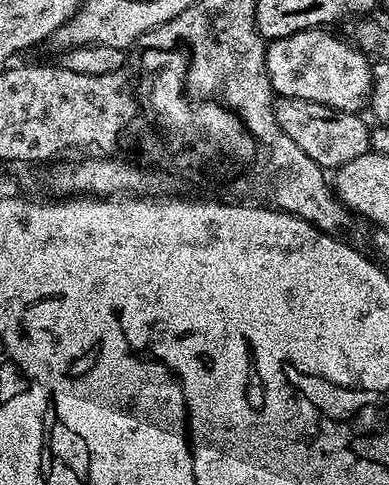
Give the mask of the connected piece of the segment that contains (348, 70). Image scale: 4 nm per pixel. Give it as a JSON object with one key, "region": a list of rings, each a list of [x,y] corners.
{"region":[[[312,27],[272,40],[265,48],[267,77],[278,96],[315,101],[340,111],[360,112],[360,107],[368,104],[369,90],[373,88],[370,60],[348,38],[340,39],[331,32],[329,29]]]}

